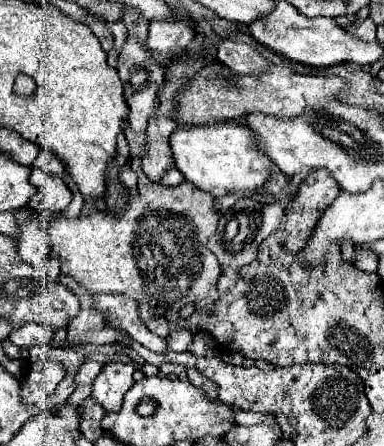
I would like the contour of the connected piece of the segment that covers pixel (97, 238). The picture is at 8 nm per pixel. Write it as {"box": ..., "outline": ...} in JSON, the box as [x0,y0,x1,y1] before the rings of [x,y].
{"box":[45,131,221,315],"outline":[[[131,131],[131,137],[129,137],[131,167],[139,177],[139,187],[137,187],[139,199],[131,201],[121,217],[113,217],[107,213],[93,213],[93,215],[81,215],[77,219],[65,219],[65,217],[53,215],[51,227],[47,229],[50,243],[47,243],[45,263],[49,263],[51,251],[55,251],[55,255],[61,261],[61,271],[65,275],[71,275],[87,291],[127,295],[149,307],[165,309],[165,313],[169,315],[169,313],[177,313],[187,303],[195,303],[207,297],[207,293],[217,285],[221,275],[221,265],[217,257],[207,249],[207,241],[217,231],[221,213],[215,209],[213,197],[197,189],[189,181],[183,181],[177,187],[163,187],[159,183],[149,181],[149,177],[143,175],[141,157],[139,157],[143,143],[145,143],[145,133]]]}

